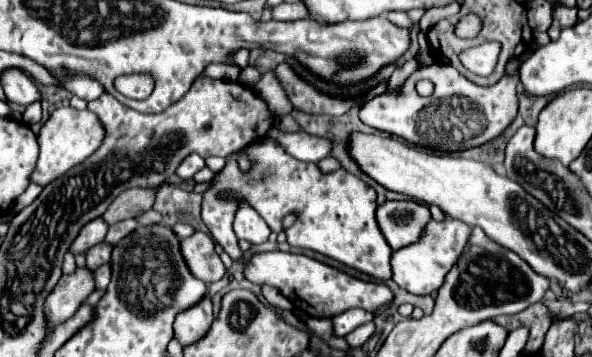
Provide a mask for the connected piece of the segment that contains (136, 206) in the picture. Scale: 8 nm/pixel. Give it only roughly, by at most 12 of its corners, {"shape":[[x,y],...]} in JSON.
{"shape":[[155,189],[121,193],[101,217],[107,225],[149,211]]}

